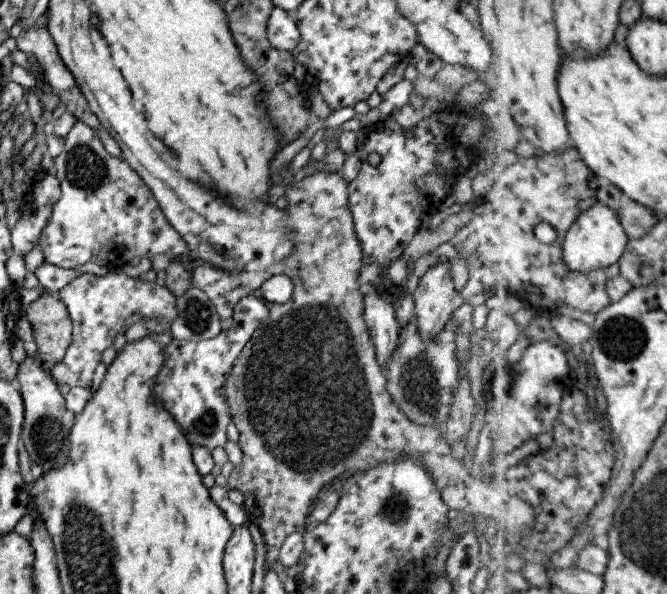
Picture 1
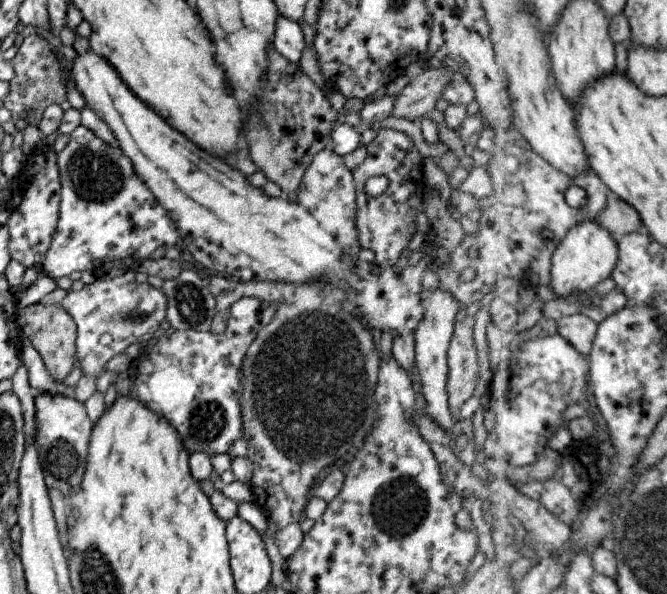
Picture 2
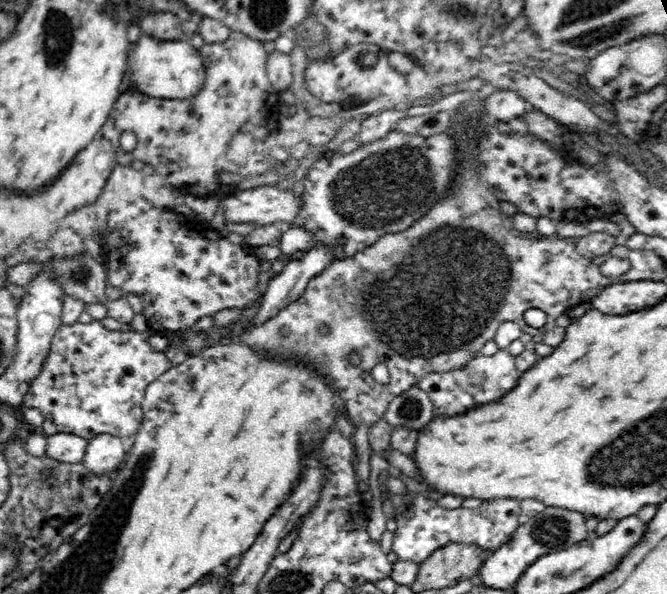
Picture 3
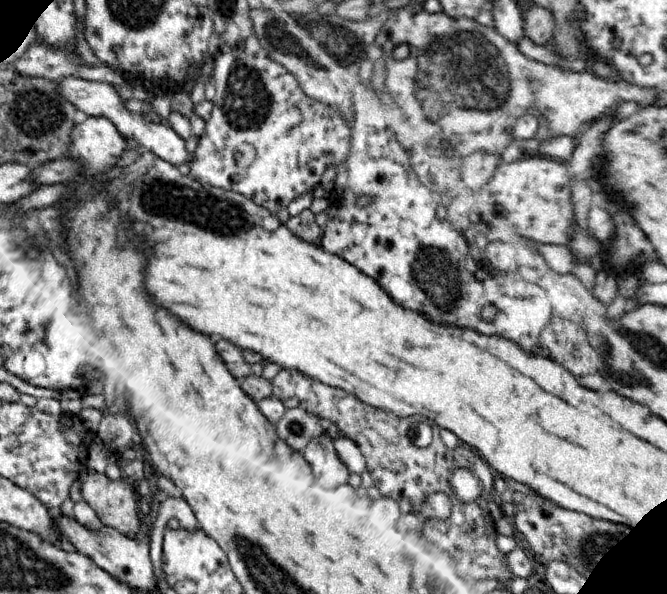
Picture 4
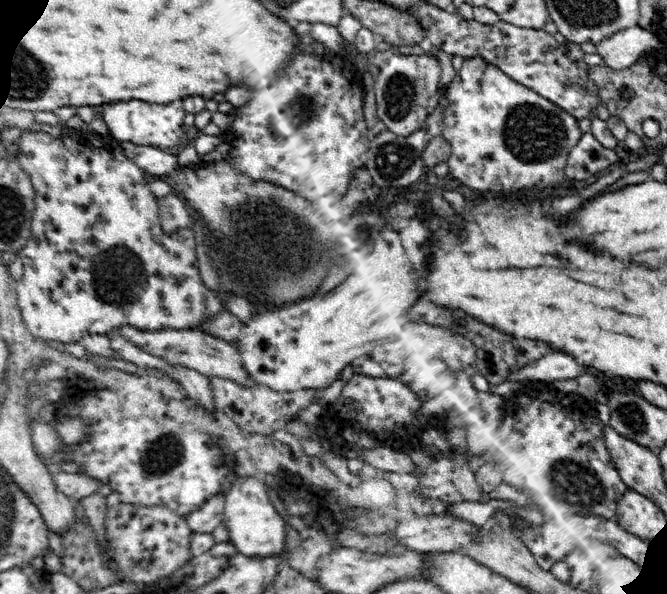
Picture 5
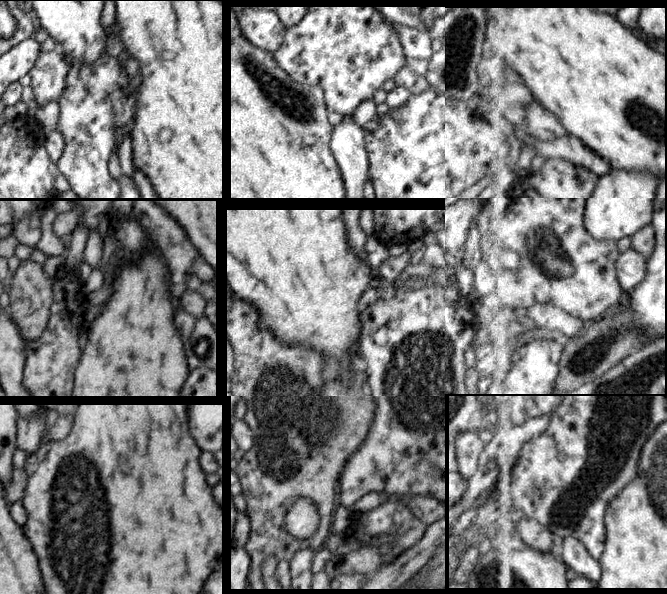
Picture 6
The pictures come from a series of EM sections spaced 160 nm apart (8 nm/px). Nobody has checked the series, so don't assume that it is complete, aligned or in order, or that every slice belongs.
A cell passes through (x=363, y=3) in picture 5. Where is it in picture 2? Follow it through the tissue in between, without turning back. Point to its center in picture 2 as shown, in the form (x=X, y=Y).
(x=51, y=330)

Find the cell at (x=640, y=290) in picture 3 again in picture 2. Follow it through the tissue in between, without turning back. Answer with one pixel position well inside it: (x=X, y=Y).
(x=249, y=564)

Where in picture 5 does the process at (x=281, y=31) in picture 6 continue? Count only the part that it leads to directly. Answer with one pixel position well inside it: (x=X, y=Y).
(x=557, y=364)

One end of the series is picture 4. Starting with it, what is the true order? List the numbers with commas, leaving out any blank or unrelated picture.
4, 6, 3, 1, 2, 5

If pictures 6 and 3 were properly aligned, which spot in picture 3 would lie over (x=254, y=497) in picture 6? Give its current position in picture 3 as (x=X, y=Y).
(x=556, y=307)

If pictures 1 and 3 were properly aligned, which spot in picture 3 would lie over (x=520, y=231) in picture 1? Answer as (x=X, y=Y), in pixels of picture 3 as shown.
(x=207, y=145)

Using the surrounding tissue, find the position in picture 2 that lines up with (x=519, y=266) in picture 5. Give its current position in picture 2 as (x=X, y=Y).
(x=231, y=137)

